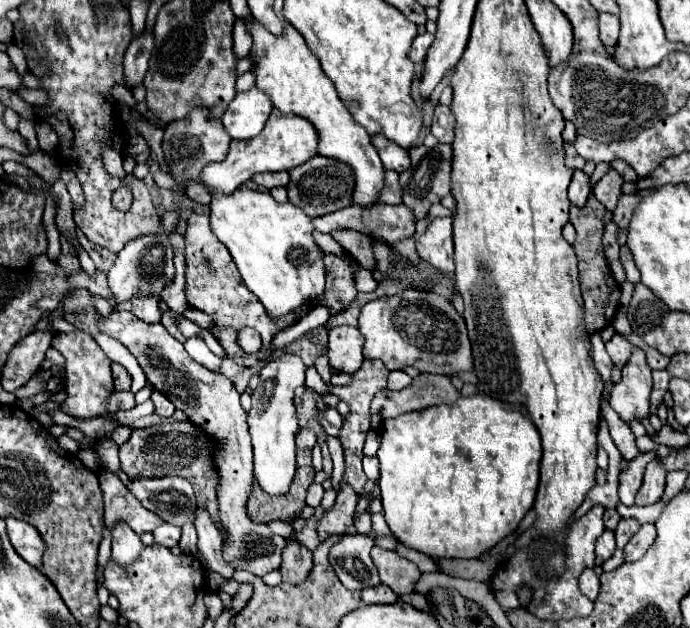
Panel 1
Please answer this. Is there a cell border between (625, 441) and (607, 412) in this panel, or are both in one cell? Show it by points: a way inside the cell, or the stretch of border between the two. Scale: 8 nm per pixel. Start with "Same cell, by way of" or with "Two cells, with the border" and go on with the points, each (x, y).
Same cell, by way of (616, 429)

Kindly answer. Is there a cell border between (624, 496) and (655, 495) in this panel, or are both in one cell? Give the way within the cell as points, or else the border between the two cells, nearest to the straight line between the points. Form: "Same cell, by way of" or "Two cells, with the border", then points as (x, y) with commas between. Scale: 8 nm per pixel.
Two cells, with the border (636, 505), (635, 498), (637, 492), (639, 491), (639, 488), (642, 486), (646, 465), (649, 462), (658, 459)

